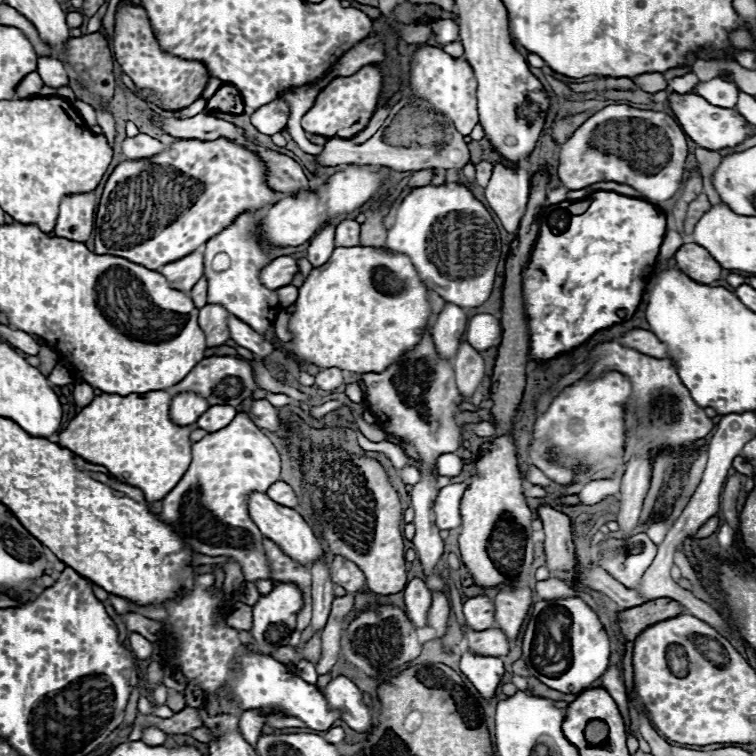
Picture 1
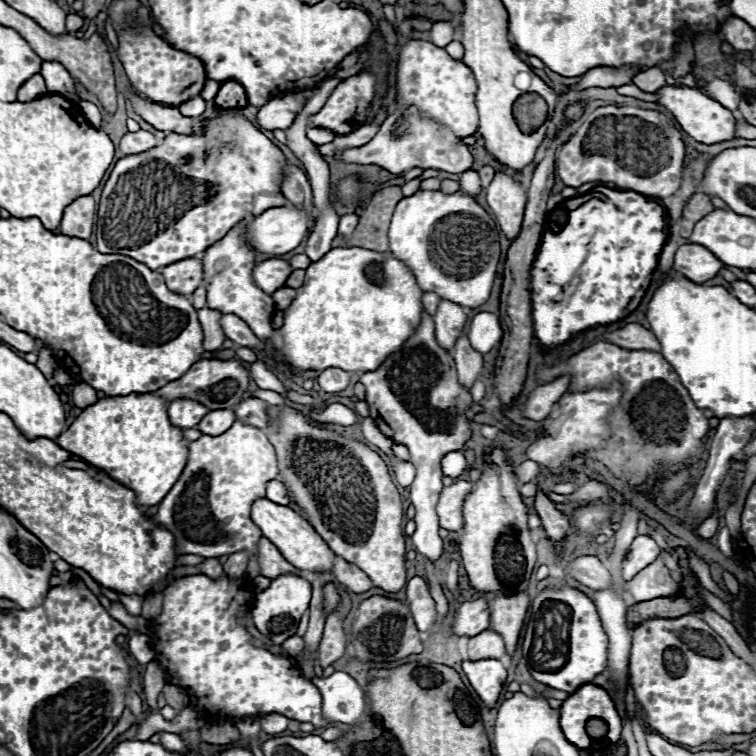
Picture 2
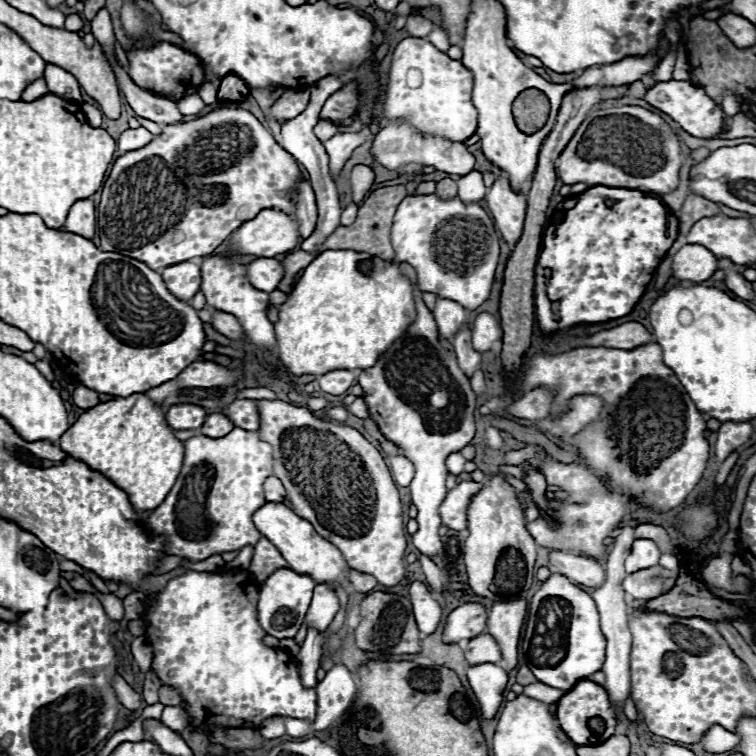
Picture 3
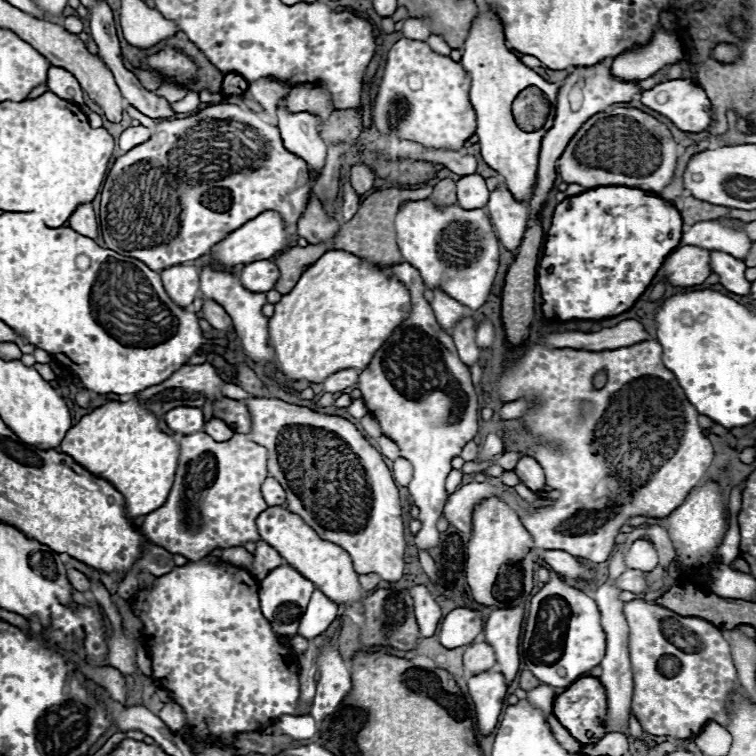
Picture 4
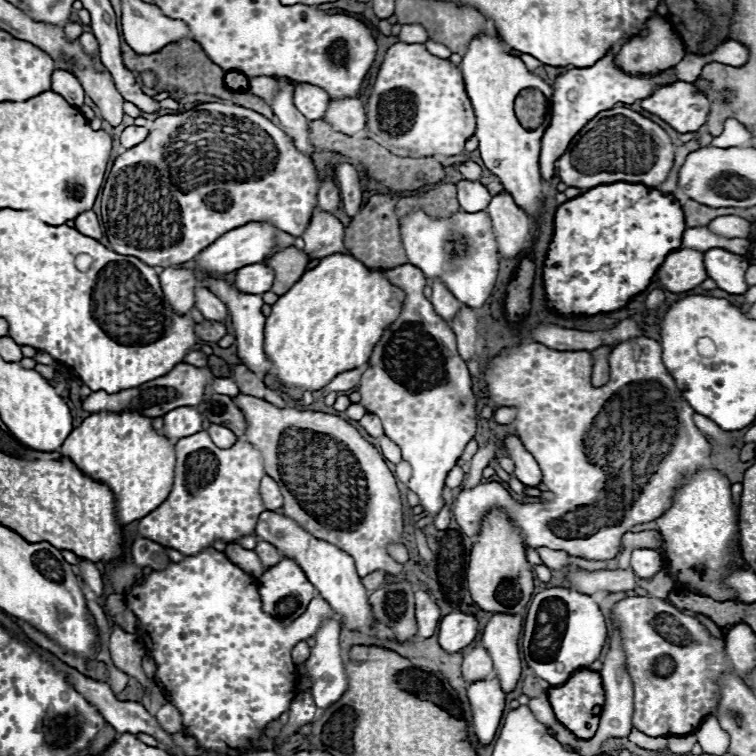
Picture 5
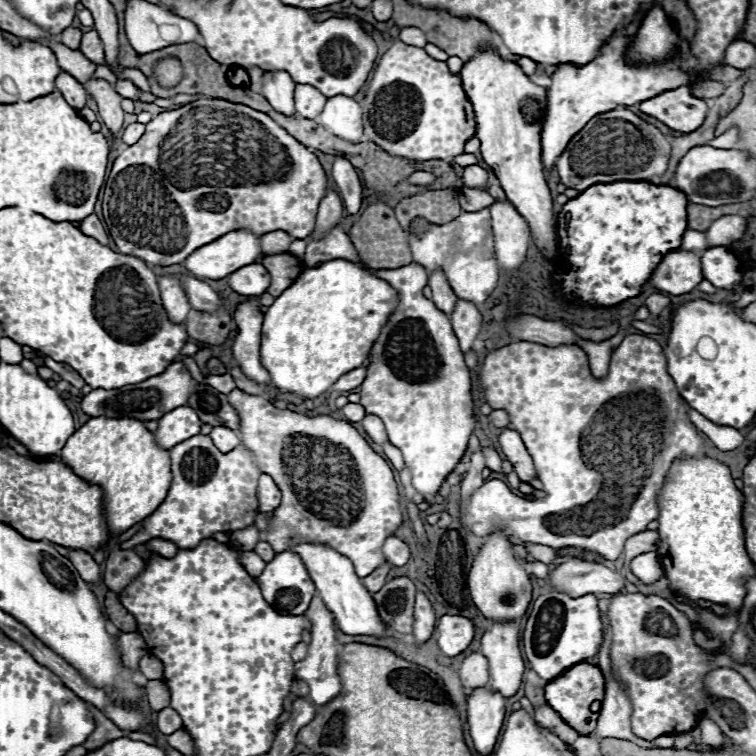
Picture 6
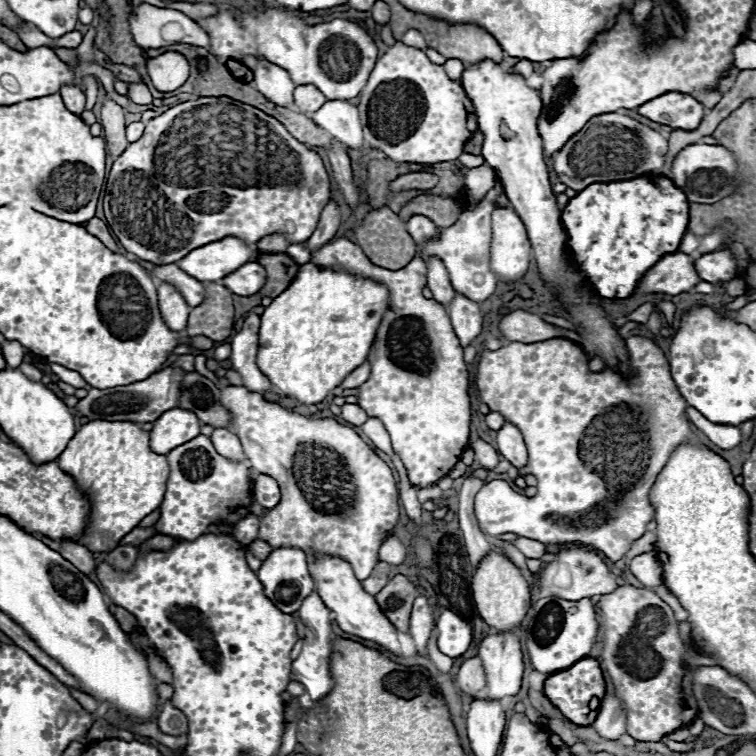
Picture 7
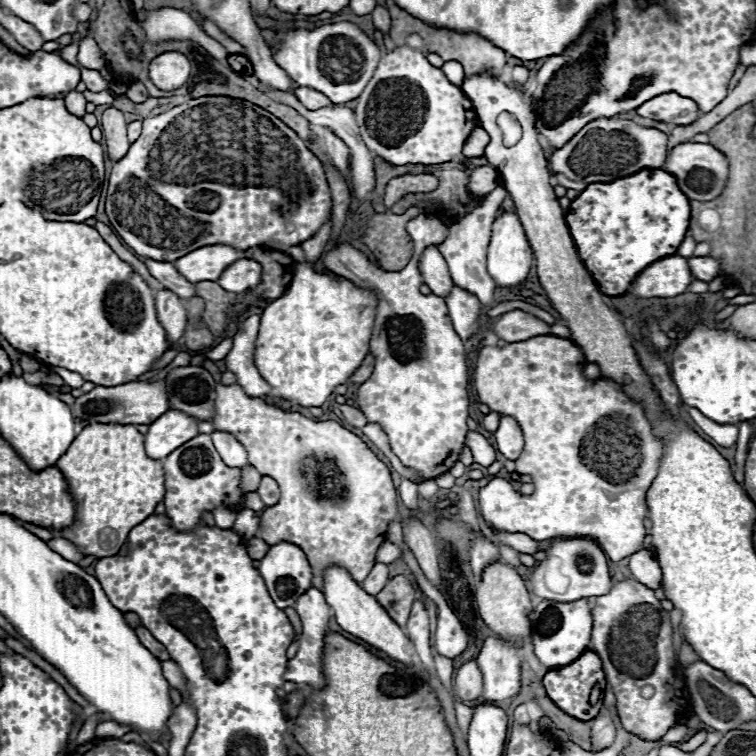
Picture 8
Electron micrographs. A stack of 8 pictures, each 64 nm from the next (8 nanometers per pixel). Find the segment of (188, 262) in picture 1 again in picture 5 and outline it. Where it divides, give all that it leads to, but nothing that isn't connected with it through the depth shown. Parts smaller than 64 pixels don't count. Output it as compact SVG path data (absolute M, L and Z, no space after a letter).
M170 266L160 274L160 284L170 306L178 314L188 314L194 306L194 288L198 284L196 272L192 268Z

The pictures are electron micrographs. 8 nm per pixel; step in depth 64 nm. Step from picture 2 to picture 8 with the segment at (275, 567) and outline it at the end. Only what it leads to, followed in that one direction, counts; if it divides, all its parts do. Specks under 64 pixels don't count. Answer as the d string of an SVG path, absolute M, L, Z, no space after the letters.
M252 538L252 540L248 540L246 548L248 548L248 554L250 554L252 560L262 560L270 546L264 540L260 540L260 538Z

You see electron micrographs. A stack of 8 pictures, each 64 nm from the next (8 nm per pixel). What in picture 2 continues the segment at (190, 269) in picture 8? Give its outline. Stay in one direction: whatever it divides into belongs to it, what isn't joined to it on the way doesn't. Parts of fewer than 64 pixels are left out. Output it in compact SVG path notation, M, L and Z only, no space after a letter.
M292 204L268 208L246 226L248 244L256 252L264 254L286 254L298 248L306 238L310 216L306 210L298 210Z

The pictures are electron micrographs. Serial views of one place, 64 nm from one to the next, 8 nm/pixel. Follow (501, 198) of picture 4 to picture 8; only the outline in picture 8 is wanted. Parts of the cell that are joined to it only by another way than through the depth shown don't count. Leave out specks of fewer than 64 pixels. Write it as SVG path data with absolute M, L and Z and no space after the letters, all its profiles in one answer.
M514 212L496 216L488 248L488 272L498 286L518 286L526 280L532 264L532 250L522 224Z

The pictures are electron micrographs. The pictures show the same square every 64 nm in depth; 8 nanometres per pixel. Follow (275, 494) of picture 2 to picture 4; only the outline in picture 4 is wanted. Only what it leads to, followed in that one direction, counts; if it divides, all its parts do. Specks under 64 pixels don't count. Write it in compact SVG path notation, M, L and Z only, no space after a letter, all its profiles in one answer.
M266 478L266 480L264 480L264 484L262 484L262 494L264 494L264 500L268 502L268 506L280 506L280 504L284 504L284 500L286 500L284 488L276 482L276 478Z

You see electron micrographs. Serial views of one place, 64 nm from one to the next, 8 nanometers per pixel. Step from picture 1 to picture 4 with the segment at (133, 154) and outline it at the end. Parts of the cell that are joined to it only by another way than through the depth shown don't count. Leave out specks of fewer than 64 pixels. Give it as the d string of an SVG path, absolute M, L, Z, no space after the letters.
M130 126L128 130L122 132L122 136L120 136L120 140L118 140L118 146L120 146L120 150L128 152L128 150L132 150L134 146L146 142L150 136L152 136L152 132L150 132L148 128L144 128L144 126L136 126L136 128L134 128L134 126Z

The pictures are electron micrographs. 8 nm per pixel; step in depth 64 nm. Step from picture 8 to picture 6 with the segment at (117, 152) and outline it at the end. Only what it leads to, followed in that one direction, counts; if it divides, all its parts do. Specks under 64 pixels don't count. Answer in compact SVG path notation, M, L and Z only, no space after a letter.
M102 78L86 80L84 88L96 100L98 114L100 114L102 122L108 126L108 130L118 132L122 128L122 120L124 120L124 112L120 106L120 102L122 102L120 94L116 94L112 84L102 80Z

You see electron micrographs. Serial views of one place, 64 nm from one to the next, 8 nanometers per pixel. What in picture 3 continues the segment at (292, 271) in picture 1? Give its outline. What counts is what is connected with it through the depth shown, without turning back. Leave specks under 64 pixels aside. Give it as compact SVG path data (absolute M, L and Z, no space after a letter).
M256 258L248 266L248 280L254 288L264 292L274 292L284 278L284 266L274 258Z

